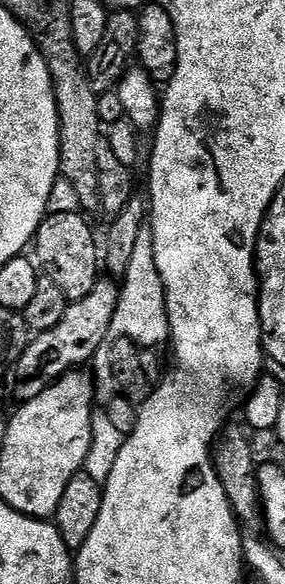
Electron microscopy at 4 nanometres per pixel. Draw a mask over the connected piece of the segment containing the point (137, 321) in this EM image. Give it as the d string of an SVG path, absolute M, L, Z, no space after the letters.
M143 229L133 251L133 264L129 264L127 277L122 279L117 312L113 312L111 334L115 338L133 340L140 348L159 346L171 336L171 325L167 315L167 301L163 295L163 281L157 270L154 256L154 242L150 229Z

